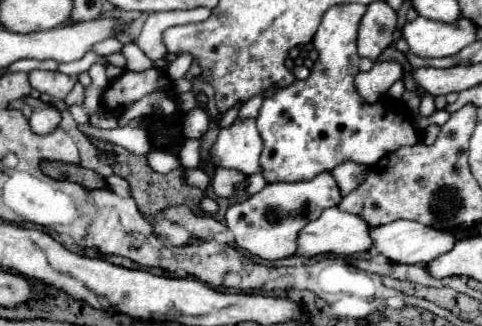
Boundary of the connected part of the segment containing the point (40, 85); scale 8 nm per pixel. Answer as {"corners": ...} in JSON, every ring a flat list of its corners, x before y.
{"corners":[[31,71,29,83,39,93,47,93,53,99,65,99,77,83,77,79,59,71]]}

